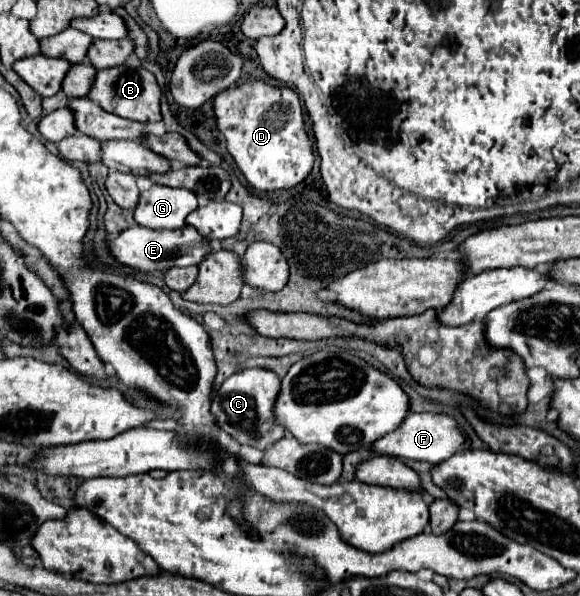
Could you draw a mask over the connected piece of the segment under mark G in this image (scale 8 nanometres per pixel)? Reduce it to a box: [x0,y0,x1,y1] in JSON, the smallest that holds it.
[135,185,197,229]

